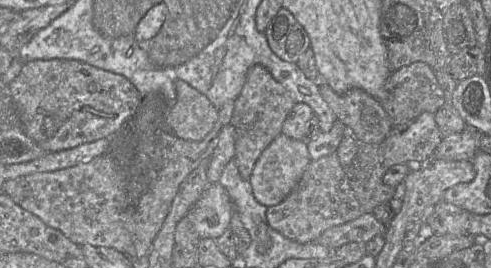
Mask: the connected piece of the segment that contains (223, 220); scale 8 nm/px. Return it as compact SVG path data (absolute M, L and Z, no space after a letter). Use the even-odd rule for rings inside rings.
M220 182L209 184L187 212L200 239L217 239L230 227L233 205Z

